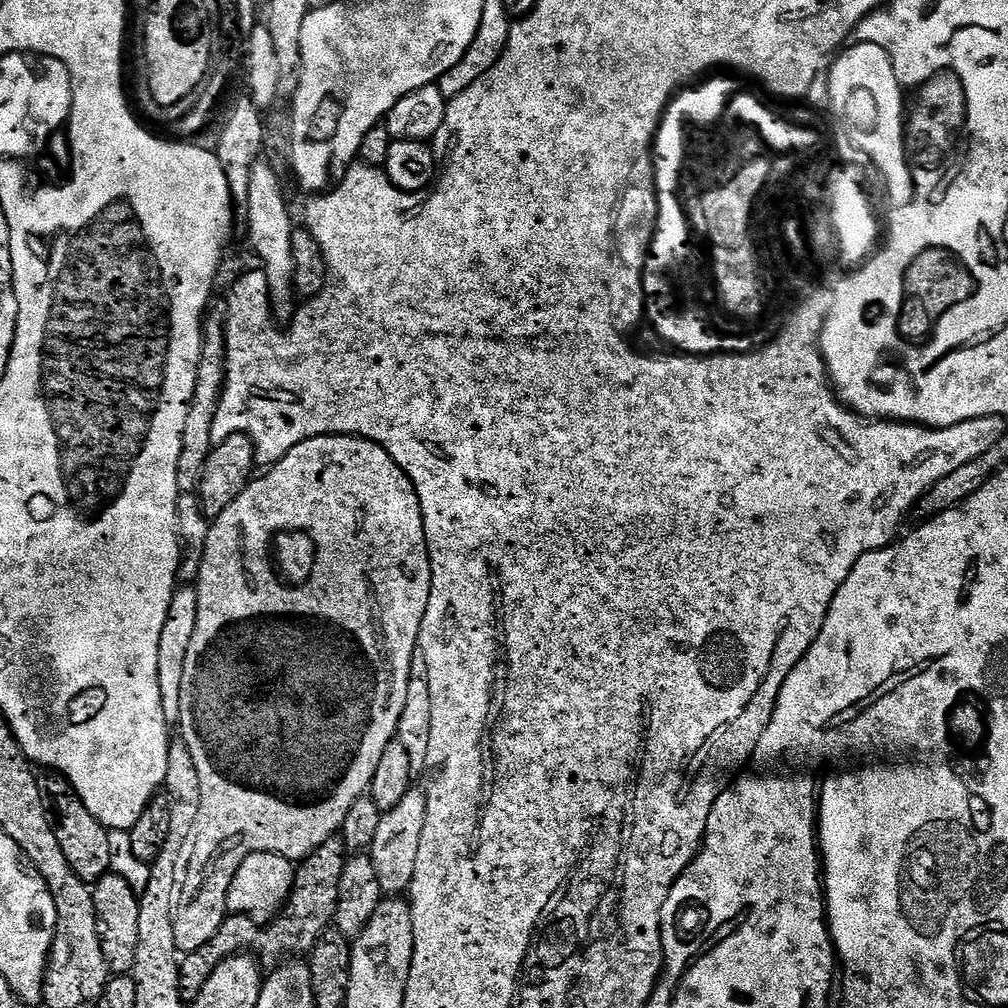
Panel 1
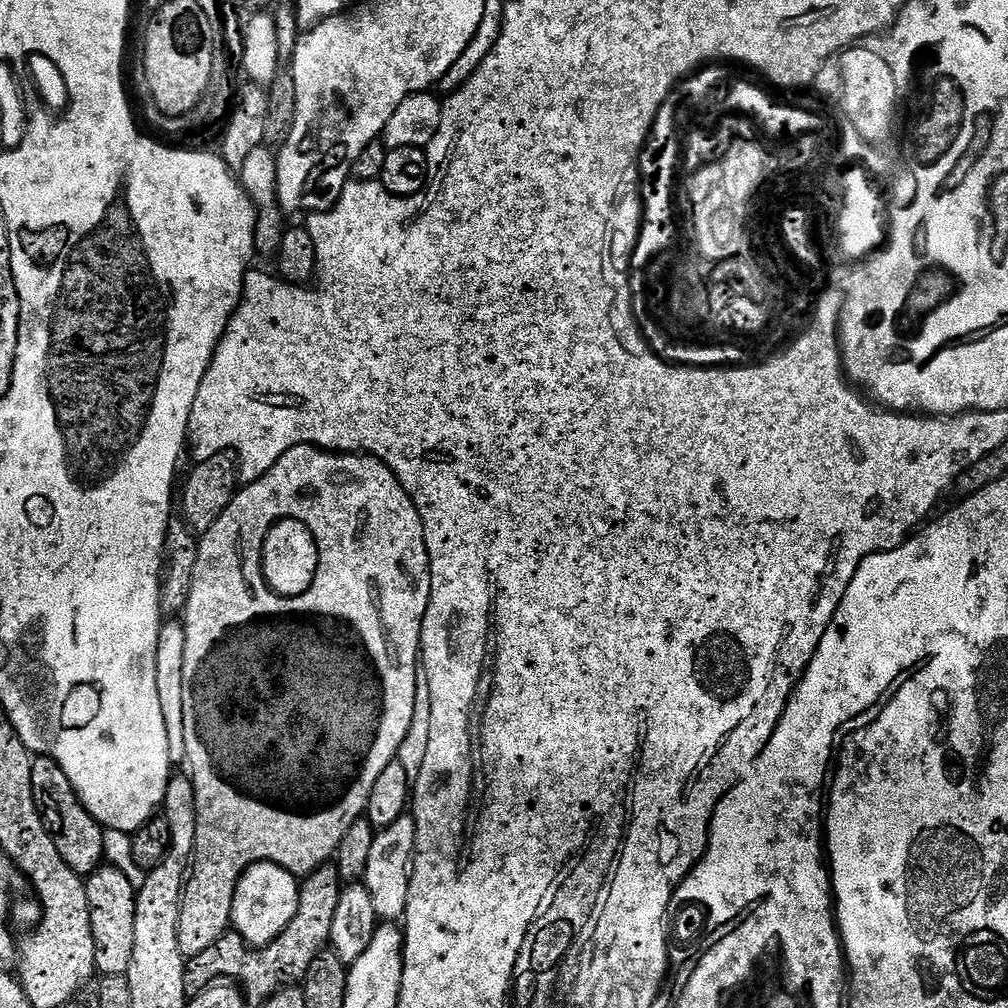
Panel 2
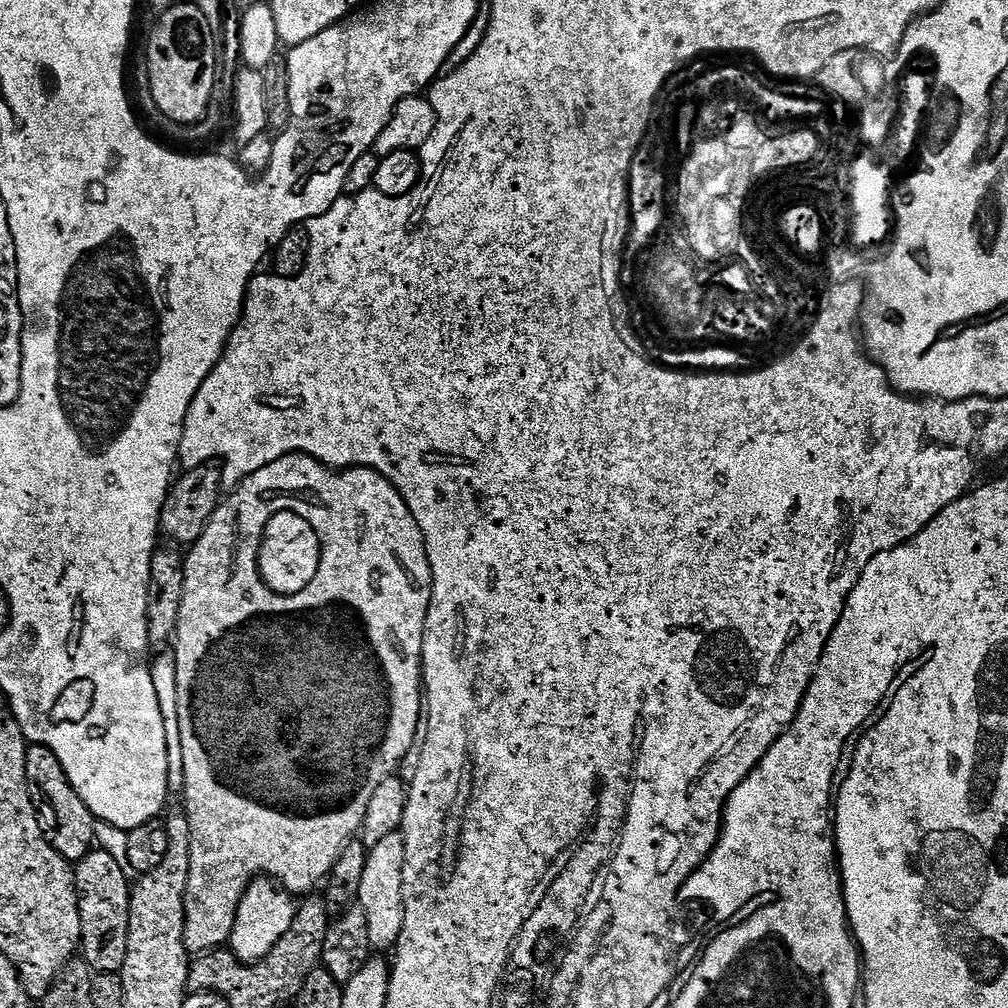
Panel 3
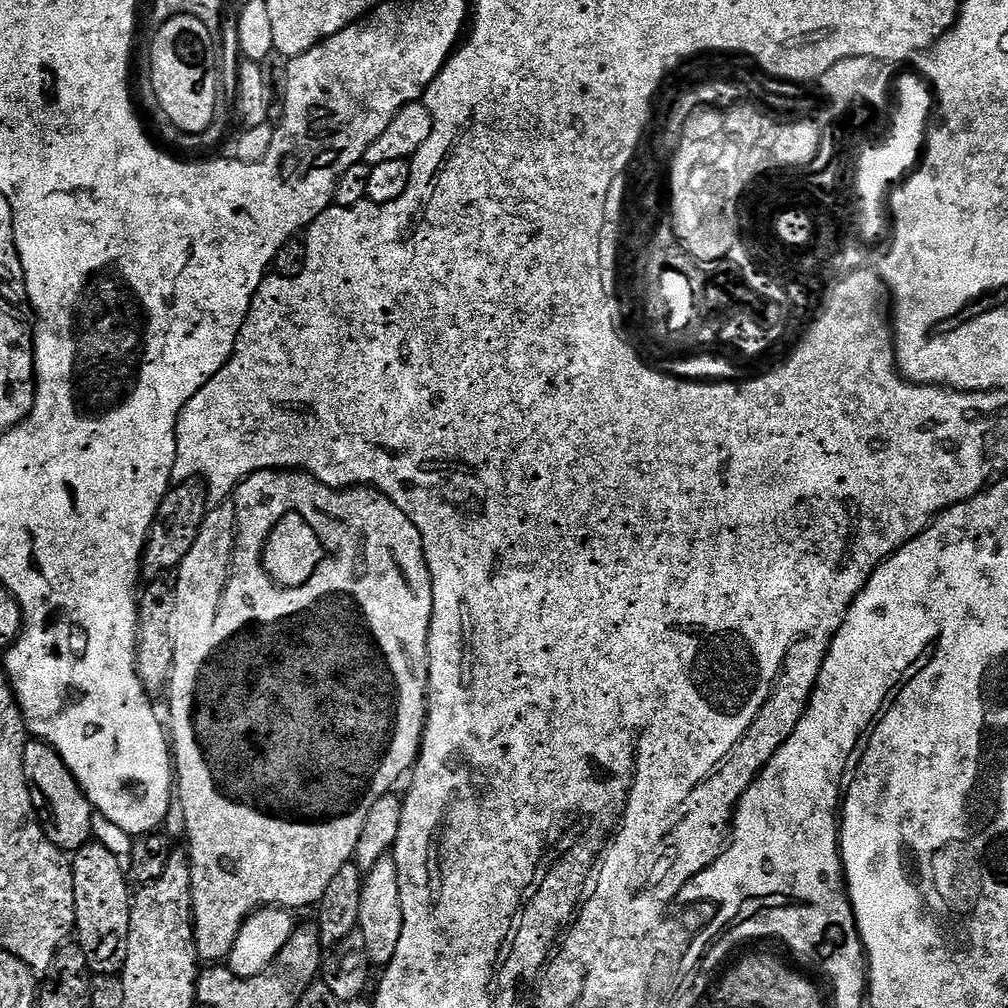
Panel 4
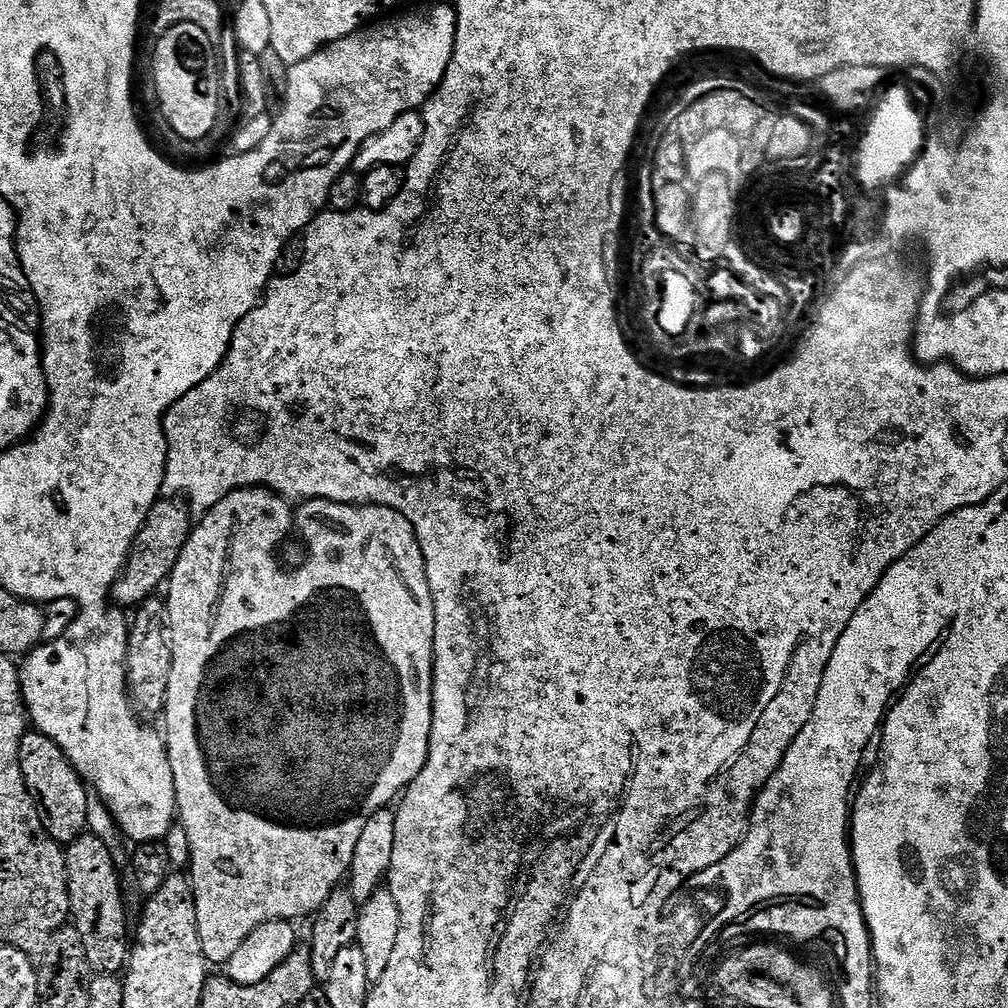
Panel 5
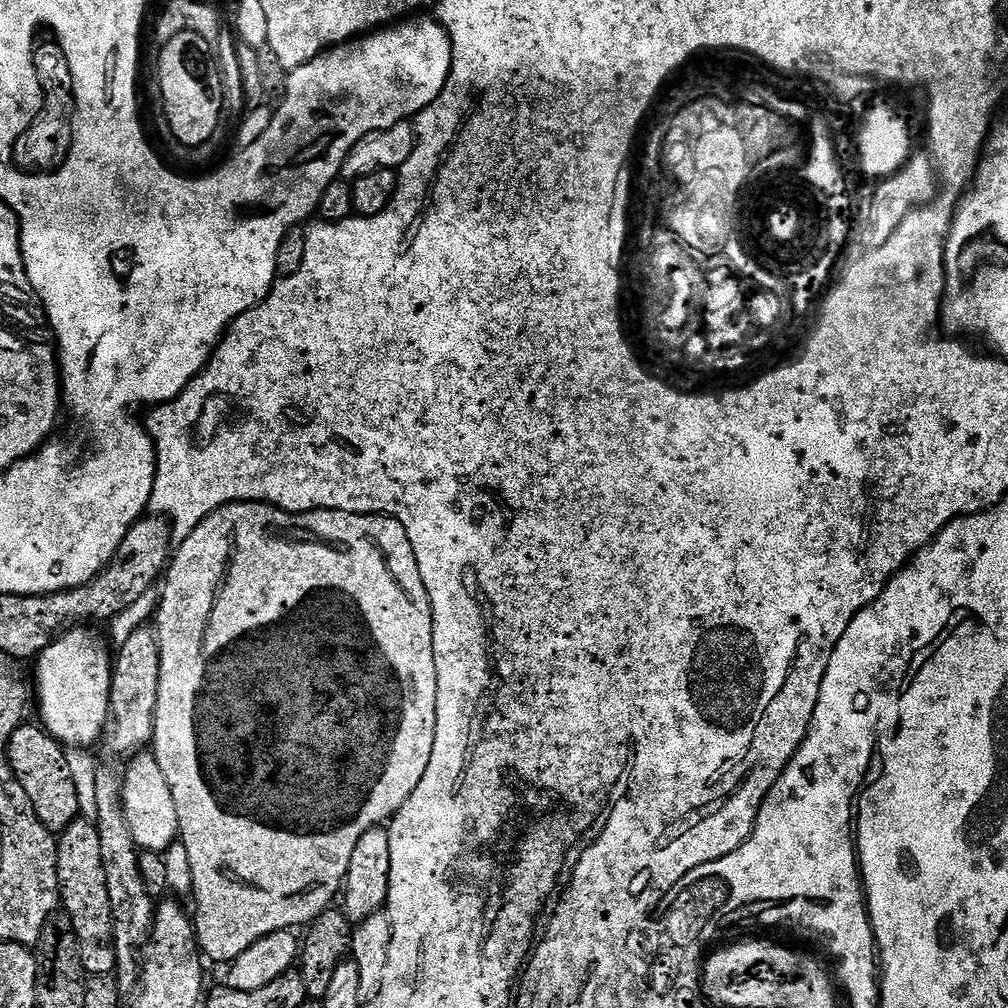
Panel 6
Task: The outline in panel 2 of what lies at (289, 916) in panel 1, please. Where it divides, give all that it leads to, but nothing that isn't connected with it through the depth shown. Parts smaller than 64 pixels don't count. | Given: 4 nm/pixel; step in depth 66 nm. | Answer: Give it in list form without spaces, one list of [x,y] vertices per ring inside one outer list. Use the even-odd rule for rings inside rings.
[[[329,862],[315,868],[303,877],[298,898],[298,914],[294,914],[290,926],[274,942],[264,948],[251,948],[245,938],[235,930],[224,932],[214,946],[191,957],[184,966],[184,995],[191,998],[211,988],[213,984],[235,982],[249,1001],[263,1002],[274,992],[291,985],[292,980],[308,971],[310,962],[330,941],[330,925],[338,910],[338,898],[342,881],[335,863]]]

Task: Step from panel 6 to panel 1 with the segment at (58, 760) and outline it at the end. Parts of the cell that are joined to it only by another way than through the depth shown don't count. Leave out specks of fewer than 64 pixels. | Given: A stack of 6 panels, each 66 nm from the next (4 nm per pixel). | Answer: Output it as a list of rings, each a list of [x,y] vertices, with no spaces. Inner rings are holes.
[[[48,774],[40,780],[40,793],[44,795],[44,807],[48,809],[48,819],[56,831],[58,846],[62,846],[62,854],[66,862],[70,862],[70,870],[78,874],[82,883],[94,886],[102,877],[112,872],[110,866],[109,829],[104,827],[90,810],[76,797],[72,785],[59,774]]]

